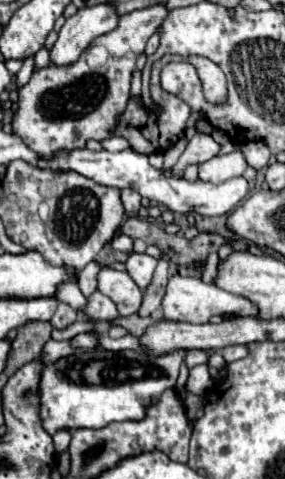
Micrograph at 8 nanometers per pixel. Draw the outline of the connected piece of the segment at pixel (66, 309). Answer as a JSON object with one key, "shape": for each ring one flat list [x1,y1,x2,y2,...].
{"shape":[[60,302,58,308,56,308,56,312,54,312,54,316,52,316,52,320,50,320,50,324,52,324,54,328,62,330,62,328,70,326,76,318,78,318,78,312,72,310,68,304,62,304,62,302]]}

